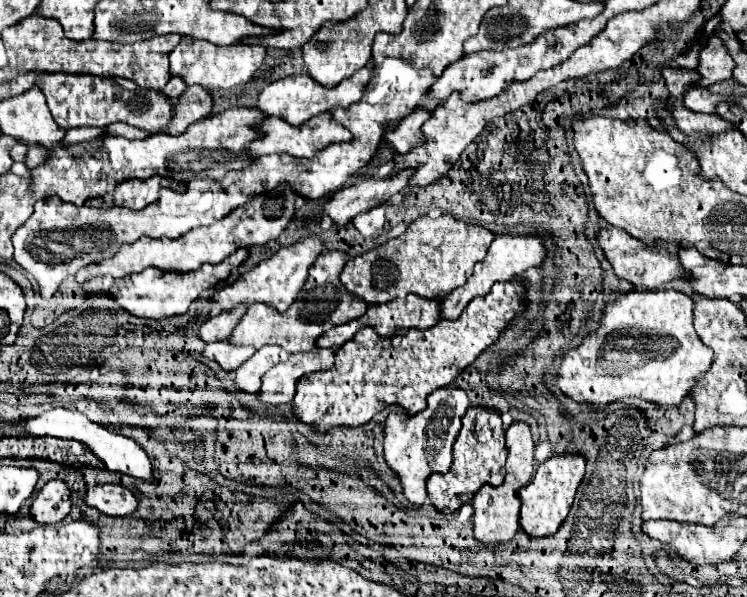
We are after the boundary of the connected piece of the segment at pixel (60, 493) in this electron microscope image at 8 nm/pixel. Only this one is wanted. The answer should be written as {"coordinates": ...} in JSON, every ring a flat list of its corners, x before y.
{"coordinates":[[49,480,31,504,31,516,41,524,57,524,71,510,71,490,63,480]]}

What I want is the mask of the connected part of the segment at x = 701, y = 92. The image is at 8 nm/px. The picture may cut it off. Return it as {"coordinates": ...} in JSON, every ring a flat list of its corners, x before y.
{"coordinates":[[691,88,687,94,685,94,685,106,689,110,695,110,695,112,715,112,715,104,719,100,725,100,713,92,709,92,707,88]]}

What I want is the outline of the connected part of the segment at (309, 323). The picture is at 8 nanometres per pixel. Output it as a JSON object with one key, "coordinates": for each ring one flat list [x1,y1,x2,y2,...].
{"coordinates":[[327,250,309,270,309,280,305,282,303,294,287,308,285,314,273,314,273,308,251,304,247,314,241,318,239,326,231,332,231,342,237,346,255,346,261,348,265,344,279,344,289,352,311,352,317,348,317,338,337,324,345,324,353,318,363,316,367,312,367,304,357,300,357,296,349,296,345,286,341,284,341,268,347,262,347,252,343,250]]}

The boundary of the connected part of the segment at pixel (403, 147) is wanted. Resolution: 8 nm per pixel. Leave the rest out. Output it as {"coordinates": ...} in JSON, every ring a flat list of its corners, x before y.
{"coordinates":[[425,108,413,110,409,116,405,116,405,120,397,122,393,128,389,128,389,132,385,132,383,142,393,146,397,154,409,152,411,148,415,148,415,144,423,144,425,136,421,132,421,124,429,120,429,116,433,116,433,112]]}

